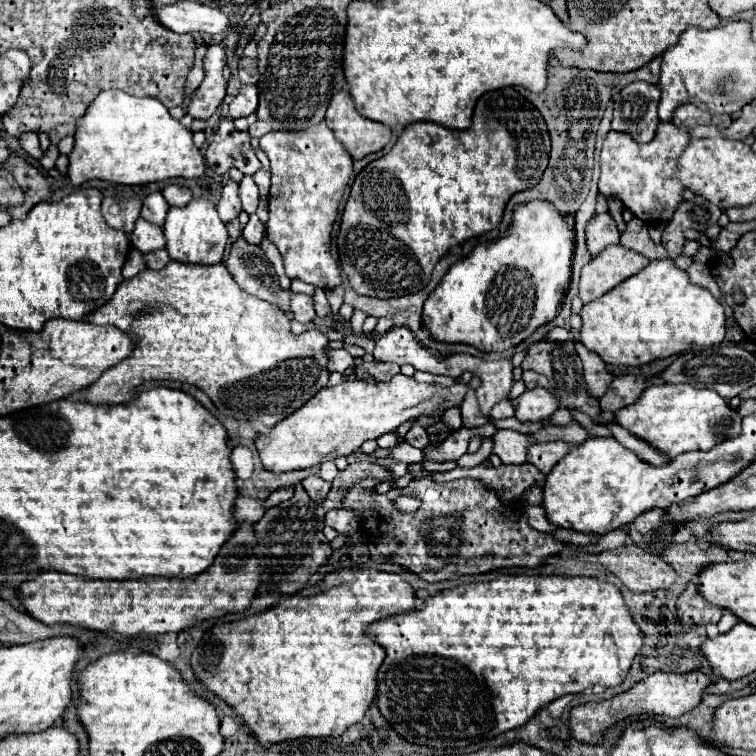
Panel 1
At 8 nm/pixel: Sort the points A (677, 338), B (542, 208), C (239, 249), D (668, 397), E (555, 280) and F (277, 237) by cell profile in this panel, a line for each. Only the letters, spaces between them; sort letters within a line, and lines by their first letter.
A
B E
C
D
F

